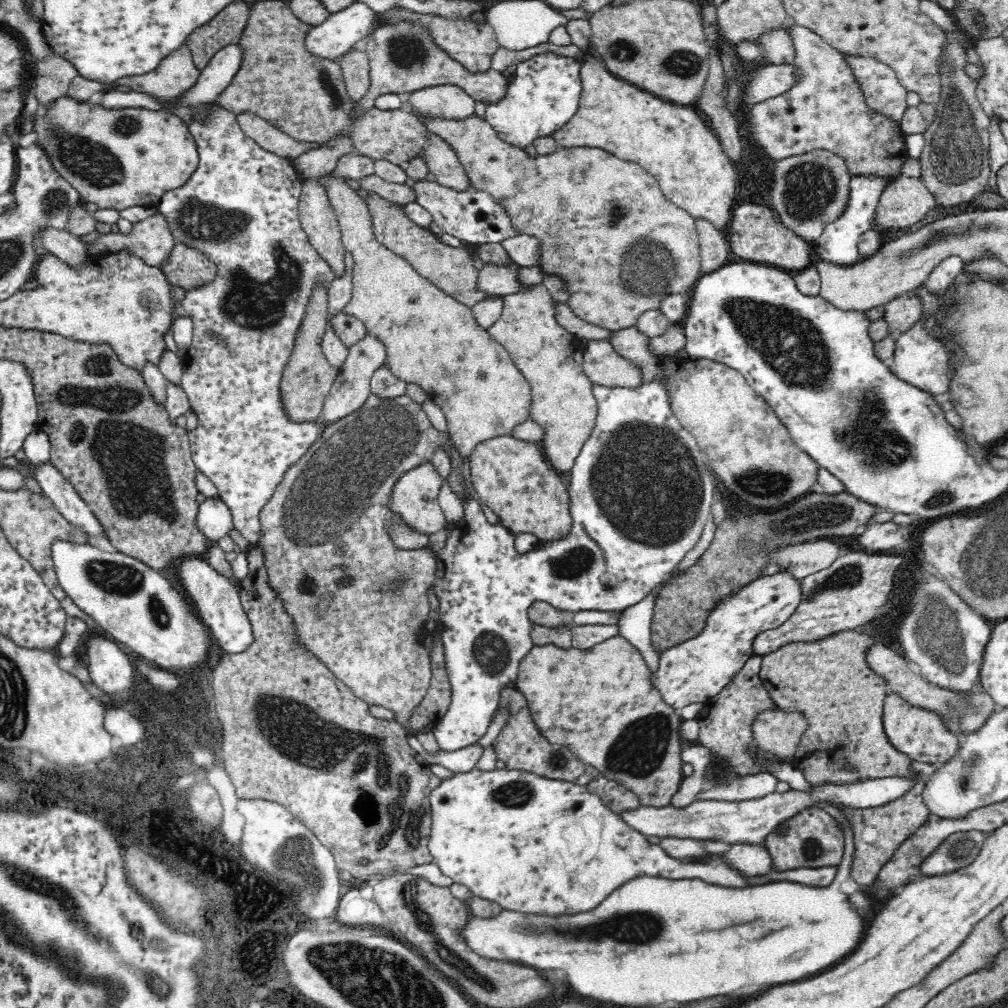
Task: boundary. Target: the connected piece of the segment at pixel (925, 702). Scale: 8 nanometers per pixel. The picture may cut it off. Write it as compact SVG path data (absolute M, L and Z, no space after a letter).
M878 642L878 647L870 652L870 664L874 671L886 677L890 693L895 692L902 695L904 699L914 706L933 709L936 712L942 713L952 731L973 732L979 729L986 722L986 719L997 709L992 697L987 693L976 692L974 696L963 698L963 696L959 696L953 692L940 690L923 676L918 676L911 672L906 665L907 661L908 659L898 656L892 649L882 645L880 642Z

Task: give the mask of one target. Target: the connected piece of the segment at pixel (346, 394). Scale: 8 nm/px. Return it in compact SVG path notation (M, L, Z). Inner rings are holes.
M367 333L348 349L350 352L349 356L339 369L332 390L330 390L330 394L328 394L328 398L323 402L321 408L320 420L326 424L341 420L343 416L348 416L351 412L360 408L371 391L371 376L373 372L380 368L382 364L387 363L388 350L386 343L378 334Z

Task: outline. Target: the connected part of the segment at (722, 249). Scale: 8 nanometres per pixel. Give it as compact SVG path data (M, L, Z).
M700 220L697 235L699 238L699 247L701 250L701 270L706 273L708 271L716 270L721 266L728 264L728 243L726 242L724 233L721 229L717 229L709 220Z

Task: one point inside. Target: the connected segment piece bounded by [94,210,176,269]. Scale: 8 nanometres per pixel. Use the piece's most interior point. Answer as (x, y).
(151, 240)

